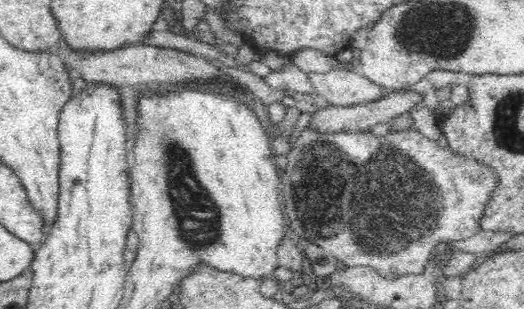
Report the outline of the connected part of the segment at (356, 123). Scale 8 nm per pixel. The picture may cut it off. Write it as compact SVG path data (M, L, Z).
M415 90L391 91L387 96L383 96L381 100L375 100L375 102L365 102L363 104L355 104L355 106L331 105L322 109L318 108L312 114L308 128L319 133L368 131L374 124L383 123L404 112L409 112L417 104L422 104L421 102L422 97Z

